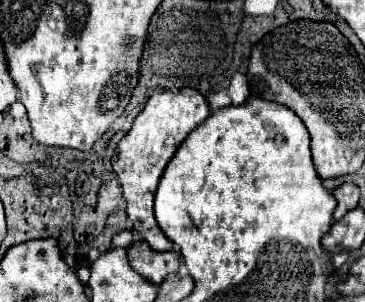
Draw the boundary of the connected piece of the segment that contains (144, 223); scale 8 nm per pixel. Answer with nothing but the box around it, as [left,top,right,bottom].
[111,88,209,252]

